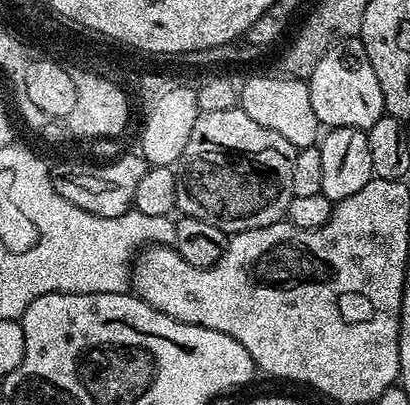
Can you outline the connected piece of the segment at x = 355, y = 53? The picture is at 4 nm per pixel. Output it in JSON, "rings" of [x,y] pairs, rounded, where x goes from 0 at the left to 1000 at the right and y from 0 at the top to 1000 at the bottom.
{"rings":[[[849,94],[800,119],[751,200],[761,277],[771,277],[771,296],[788,314],[898,323],[937,286],[937,227],[927,227],[927,198],[917,198],[917,178],[907,178],[907,158],[898,158],[898,138],[873,94]]]}

